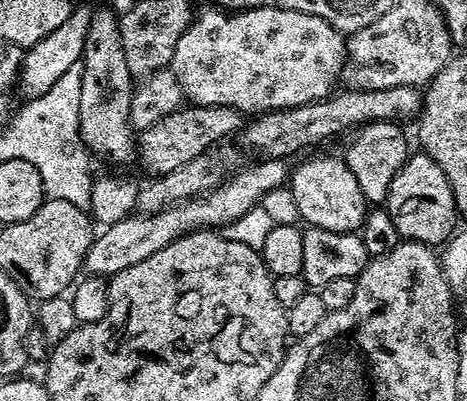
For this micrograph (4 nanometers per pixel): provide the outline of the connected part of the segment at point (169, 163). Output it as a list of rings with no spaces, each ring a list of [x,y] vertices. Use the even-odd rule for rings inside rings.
[[[183,105],[168,117],[156,121],[136,139],[136,159],[142,162],[147,176],[153,177],[172,173],[172,169],[180,169],[180,165],[200,157],[200,153],[209,151],[229,137],[237,136],[244,126],[243,112],[232,109],[228,105]]]

